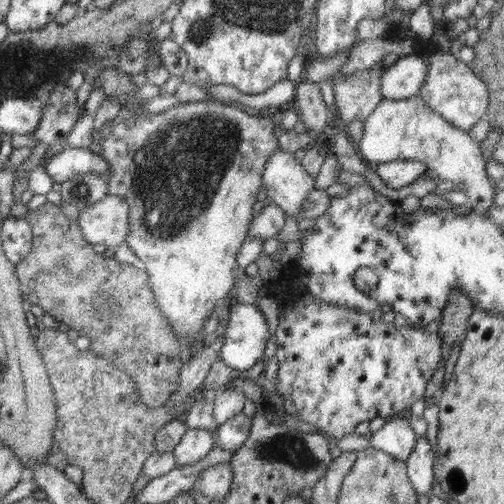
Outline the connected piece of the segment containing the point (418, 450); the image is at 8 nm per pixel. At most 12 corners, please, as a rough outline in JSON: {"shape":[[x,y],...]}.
{"shape":[[420,436],[405,460],[418,495],[430,494],[435,480],[432,446]]}

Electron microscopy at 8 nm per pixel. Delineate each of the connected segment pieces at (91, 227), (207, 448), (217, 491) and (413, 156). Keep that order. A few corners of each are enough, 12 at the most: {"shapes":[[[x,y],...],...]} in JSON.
{"shapes":[[[108,194],[80,210],[86,242],[118,248],[129,206]],[[188,428],[172,452],[177,466],[204,459],[212,434]],[[229,462],[200,473],[192,489],[223,502],[232,486]],[[416,95],[383,100],[357,144],[368,162],[416,160],[472,209],[498,190],[479,144]]]}

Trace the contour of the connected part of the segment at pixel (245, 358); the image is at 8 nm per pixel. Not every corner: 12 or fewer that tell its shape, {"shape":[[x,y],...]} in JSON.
{"shape":[[233,302],[219,358],[246,372],[263,358],[269,326]]}

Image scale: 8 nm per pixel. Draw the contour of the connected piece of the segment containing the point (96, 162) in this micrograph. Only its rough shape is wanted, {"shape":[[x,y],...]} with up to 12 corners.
{"shape":[[69,146],[44,168],[61,185],[89,173],[106,179],[111,171],[99,154]]}

